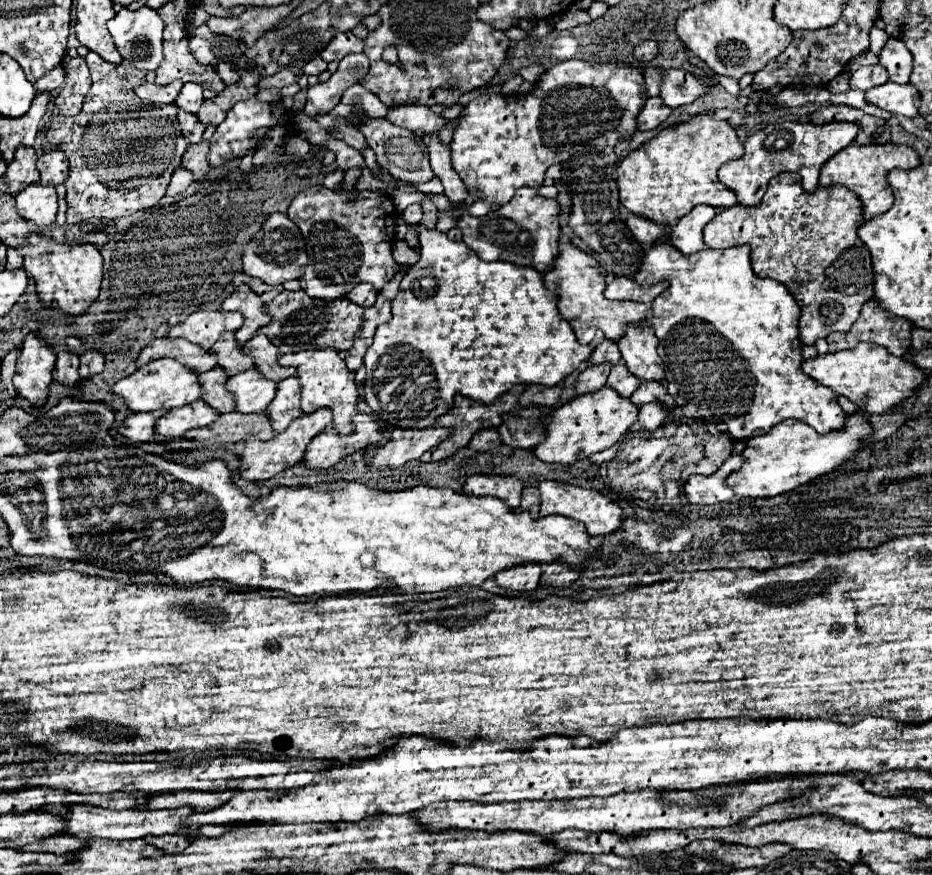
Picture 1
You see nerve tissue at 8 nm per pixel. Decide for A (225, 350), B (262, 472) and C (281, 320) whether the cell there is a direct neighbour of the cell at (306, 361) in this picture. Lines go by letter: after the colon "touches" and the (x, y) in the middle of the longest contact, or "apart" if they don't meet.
A: apart
B: touches (323, 408)
C: touches (312, 347)

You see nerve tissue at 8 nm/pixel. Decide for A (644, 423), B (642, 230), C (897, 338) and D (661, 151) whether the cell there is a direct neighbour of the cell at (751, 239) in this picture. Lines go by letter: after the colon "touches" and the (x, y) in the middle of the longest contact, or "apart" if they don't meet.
A: apart
B: apart
C: touches (853, 322)
D: touches (728, 207)

